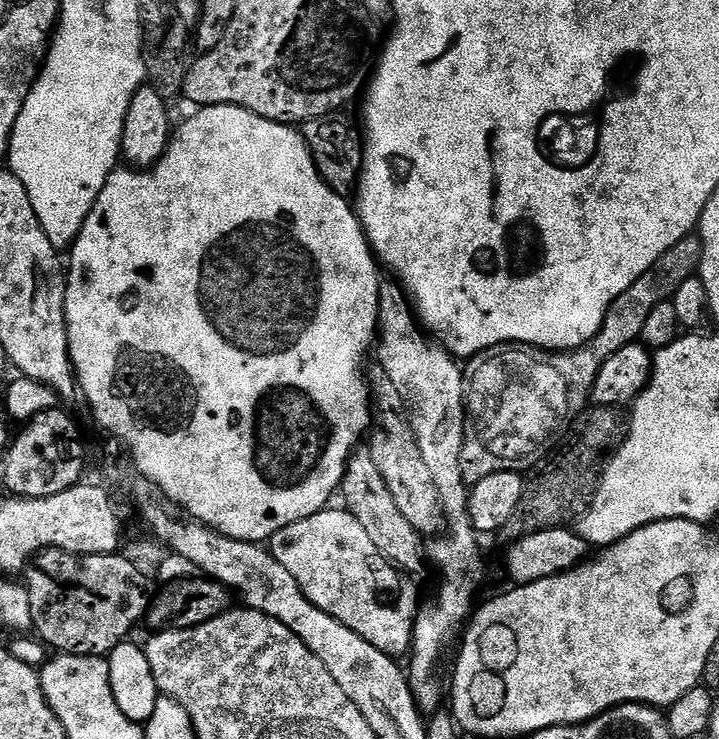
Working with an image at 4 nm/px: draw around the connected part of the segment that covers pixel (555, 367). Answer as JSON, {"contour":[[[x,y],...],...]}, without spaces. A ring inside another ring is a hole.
{"contour":[[[689,234],[683,236],[678,243],[674,246],[670,246],[670,250],[666,250],[666,254],[662,254],[662,258],[658,258],[658,262],[654,262],[654,266],[650,266],[650,270],[646,270],[646,274],[642,274],[642,278],[638,278],[638,282],[634,282],[634,286],[630,286],[630,290],[626,290],[626,294],[619,296],[610,306],[610,310],[606,310],[606,321],[614,322],[614,320],[616,320],[617,326],[620,327],[620,336],[614,337],[613,340],[604,340],[605,338],[595,336],[594,338],[590,338],[590,342],[586,342],[580,348],[574,348],[570,352],[551,352],[544,350],[539,354],[537,349],[531,346],[501,346],[498,348],[488,348],[485,352],[479,352],[477,356],[471,357],[466,364],[466,407],[469,419],[468,433],[464,440],[464,453],[460,456],[460,465],[464,471],[464,479],[468,481],[469,485],[477,484],[479,480],[486,478],[486,474],[513,471],[514,465],[516,465],[514,463],[516,463],[517,460],[536,460],[539,456],[544,455],[547,457],[549,453],[553,451],[557,441],[565,435],[566,429],[569,427],[574,414],[579,413],[581,409],[589,403],[592,387],[594,386],[594,378],[598,378],[598,370],[602,366],[602,362],[606,362],[606,358],[610,358],[613,354],[618,354],[618,350],[622,350],[622,346],[634,344],[640,340],[642,326],[646,326],[646,318],[650,318],[650,310],[654,310],[654,306],[658,306],[662,302],[671,300],[672,295],[678,290],[678,286],[682,286],[682,282],[686,282],[690,277],[697,275],[701,258],[702,246],[700,245],[699,235]]]}

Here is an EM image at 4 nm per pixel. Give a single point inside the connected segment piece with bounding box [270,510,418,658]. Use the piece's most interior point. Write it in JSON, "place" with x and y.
{"place":[330,555]}

